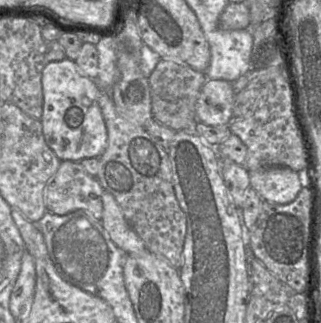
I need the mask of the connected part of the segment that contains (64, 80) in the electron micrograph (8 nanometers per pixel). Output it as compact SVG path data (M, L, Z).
M64 59L51 62L42 72L43 113L40 118L44 139L51 150L61 161L80 162L86 158L99 158L107 146L107 128L98 106L101 90L96 81L85 76L75 61Z

